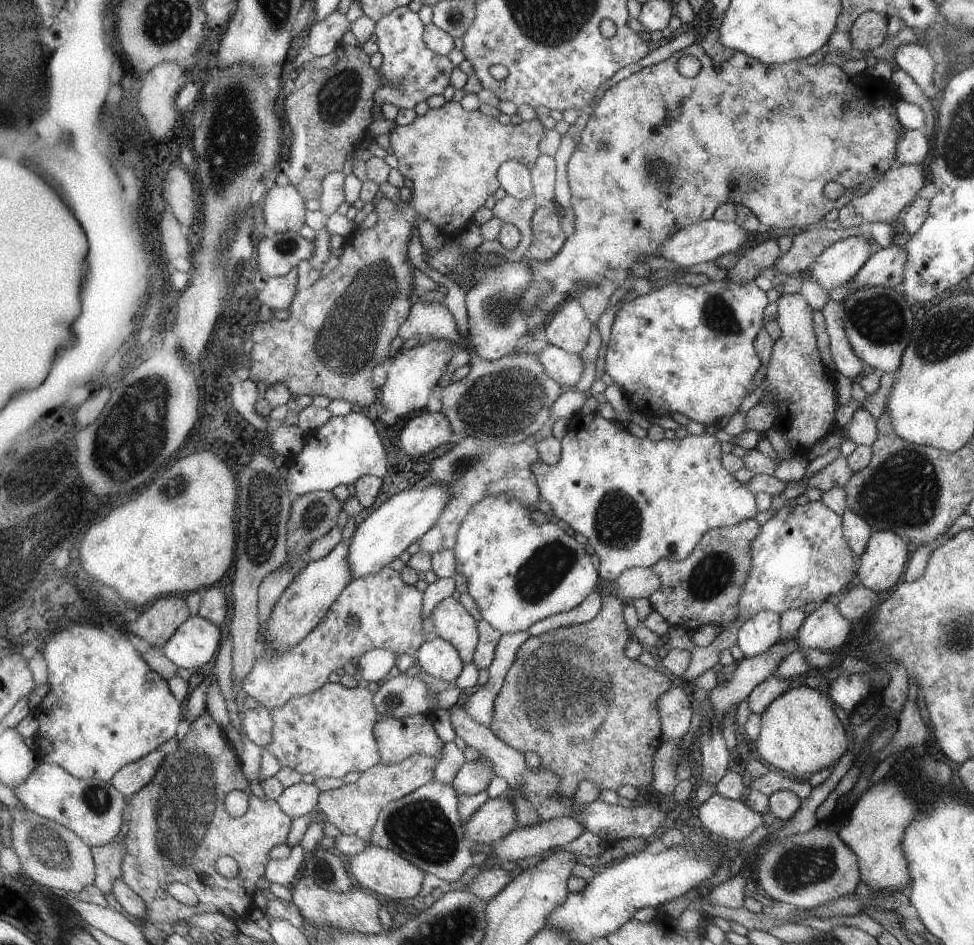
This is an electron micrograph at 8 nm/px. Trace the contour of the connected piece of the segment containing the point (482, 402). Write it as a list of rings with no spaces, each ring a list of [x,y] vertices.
[[[473,352],[471,364],[473,368],[465,380],[449,384],[443,390],[445,412],[451,418],[455,432],[469,432],[469,436],[479,436],[483,442],[507,438],[521,444],[545,424],[551,424],[551,408],[567,388],[547,374],[537,354],[515,352],[501,360],[485,360]]]

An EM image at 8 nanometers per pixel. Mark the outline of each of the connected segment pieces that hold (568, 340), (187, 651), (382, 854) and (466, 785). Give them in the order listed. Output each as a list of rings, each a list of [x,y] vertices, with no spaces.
[[[577,298],[567,300],[545,326],[547,340],[553,346],[567,350],[569,354],[581,354],[581,350],[587,344],[589,330],[589,318],[583,312],[581,302]]]
[[[191,616],[181,630],[165,644],[165,654],[179,668],[201,668],[215,658],[215,652],[221,648],[221,630],[215,622],[203,616]]]
[[[369,846],[365,852],[361,852],[355,858],[347,858],[349,862],[349,872],[355,878],[355,884],[359,884],[361,888],[367,888],[369,892],[377,894],[381,900],[385,898],[393,898],[393,900],[401,900],[401,902],[419,902],[419,892],[421,886],[425,882],[425,870],[421,870],[419,866],[415,866],[411,860],[407,860],[405,856],[393,852],[393,850],[385,850],[379,846]]]
[[[477,760],[477,762],[467,762],[459,776],[455,778],[455,788],[459,792],[459,796],[465,796],[465,794],[479,794],[479,792],[485,792],[491,784],[491,780],[497,776],[497,770],[493,766],[491,760]]]

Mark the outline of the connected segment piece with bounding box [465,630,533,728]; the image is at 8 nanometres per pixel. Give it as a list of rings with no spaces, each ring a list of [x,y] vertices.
[[[513,632],[513,634],[505,634],[501,636],[497,648],[495,648],[495,660],[491,664],[491,680],[489,684],[485,684],[483,688],[479,688],[469,702],[465,704],[465,710],[483,726],[493,726],[495,722],[495,706],[497,706],[497,698],[507,682],[509,670],[517,660],[517,654],[521,650],[521,646],[533,638],[531,632]]]

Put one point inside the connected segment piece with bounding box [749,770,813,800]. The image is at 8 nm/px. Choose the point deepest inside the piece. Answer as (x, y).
(771, 782)

